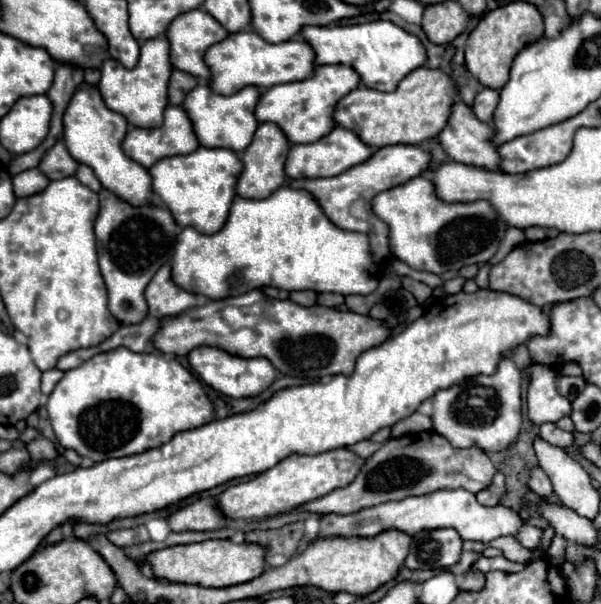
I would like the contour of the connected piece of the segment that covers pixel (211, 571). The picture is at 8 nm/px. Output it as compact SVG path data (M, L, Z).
M204 541L194 545L176 545L146 557L156 577L166 577L172 583L194 583L202 587L230 587L238 583L252 581L264 573L266 549L256 543L232 543L224 541Z

